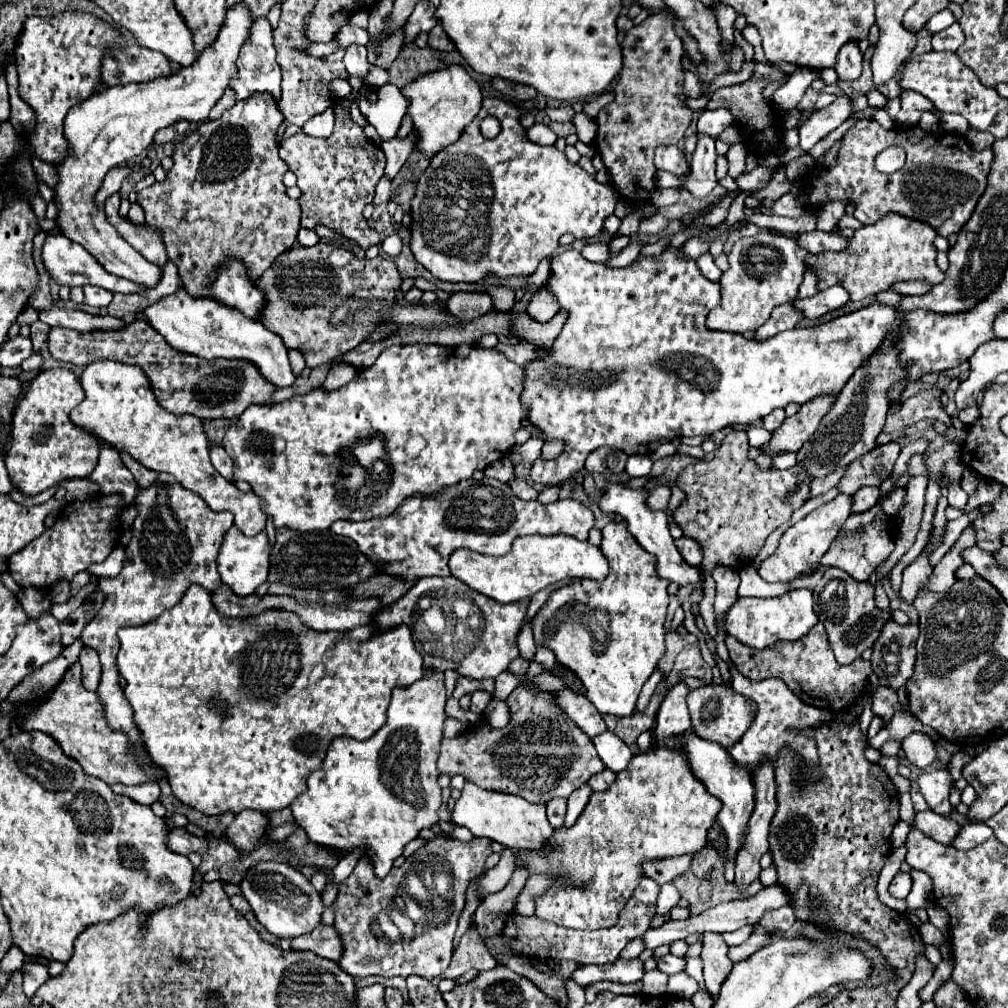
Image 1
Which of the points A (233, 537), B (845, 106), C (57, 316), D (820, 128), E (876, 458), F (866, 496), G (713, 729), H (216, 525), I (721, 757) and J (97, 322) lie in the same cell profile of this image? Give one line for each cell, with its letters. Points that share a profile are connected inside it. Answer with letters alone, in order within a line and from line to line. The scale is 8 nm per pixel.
A
B D
C J
E
F
G
H
I

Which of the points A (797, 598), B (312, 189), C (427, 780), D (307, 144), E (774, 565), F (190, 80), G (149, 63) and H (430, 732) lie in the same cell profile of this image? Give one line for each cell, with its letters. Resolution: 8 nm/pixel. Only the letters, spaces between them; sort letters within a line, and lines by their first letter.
A
B D
C H
E
F
G

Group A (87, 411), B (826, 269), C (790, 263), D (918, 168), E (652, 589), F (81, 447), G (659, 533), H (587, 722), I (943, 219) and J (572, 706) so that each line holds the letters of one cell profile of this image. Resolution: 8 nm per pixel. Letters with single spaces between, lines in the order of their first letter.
A
B
C
D I
E
F
G
H J

